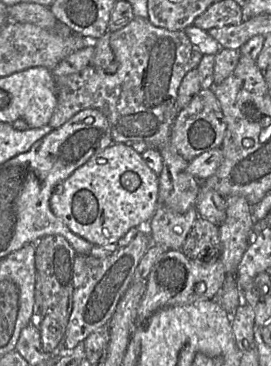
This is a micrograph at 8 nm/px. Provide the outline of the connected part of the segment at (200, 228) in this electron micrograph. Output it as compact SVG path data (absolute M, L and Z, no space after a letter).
M199 216L188 233L181 251L194 261L217 261L222 251L219 226Z

